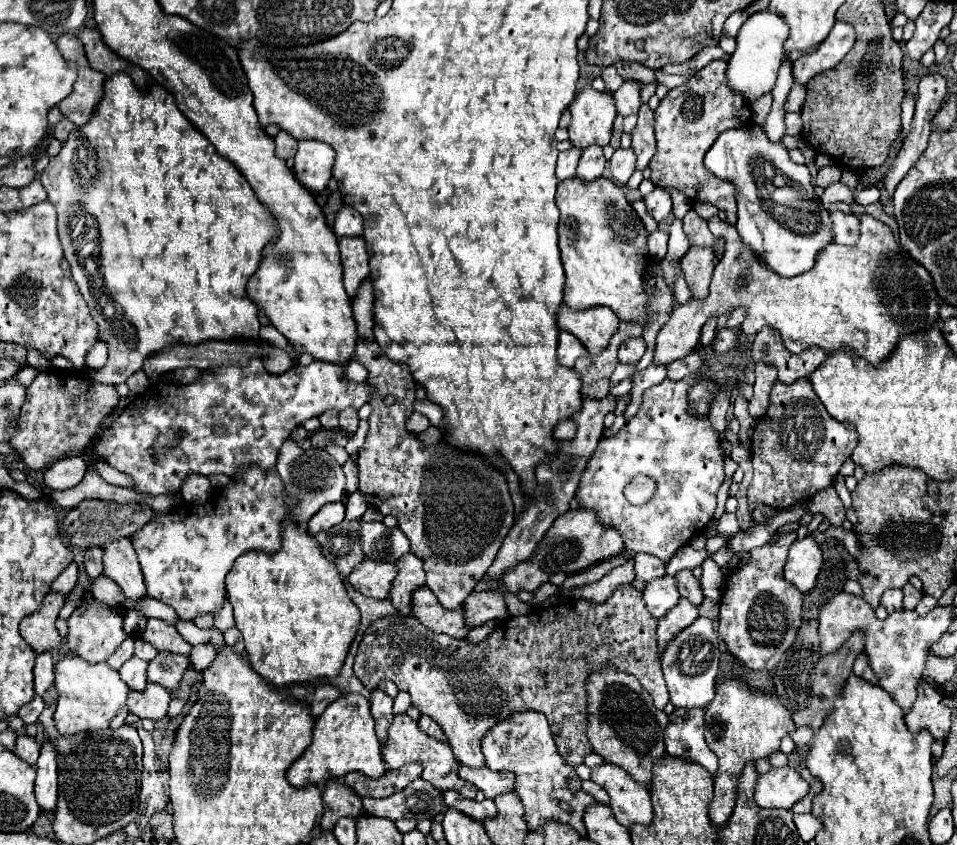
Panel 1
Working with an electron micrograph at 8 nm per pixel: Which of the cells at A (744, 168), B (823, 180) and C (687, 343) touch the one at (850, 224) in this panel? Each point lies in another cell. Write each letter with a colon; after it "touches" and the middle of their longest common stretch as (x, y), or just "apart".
A: touches (830, 228)
B: apart
C: touches (857, 237)

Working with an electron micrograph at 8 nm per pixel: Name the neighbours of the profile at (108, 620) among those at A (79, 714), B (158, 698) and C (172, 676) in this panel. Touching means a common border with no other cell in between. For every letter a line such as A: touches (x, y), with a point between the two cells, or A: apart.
A: touches (85, 658)
B: apart
C: apart

